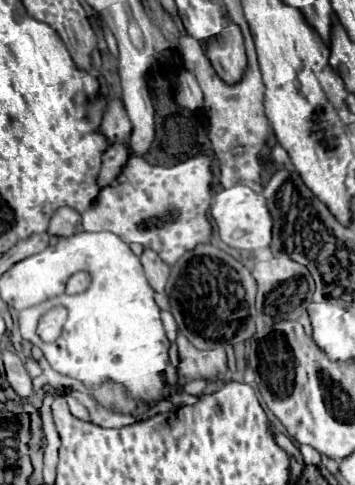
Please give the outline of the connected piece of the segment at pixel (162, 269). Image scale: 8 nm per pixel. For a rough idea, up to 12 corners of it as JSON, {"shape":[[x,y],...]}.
{"shape":[[144,248],[140,262],[150,286],[164,292],[170,266]]}

